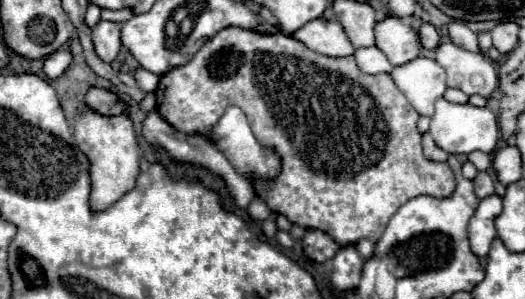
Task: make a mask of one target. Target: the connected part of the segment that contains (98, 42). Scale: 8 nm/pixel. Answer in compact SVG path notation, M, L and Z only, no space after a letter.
M100 21L94 31L92 31L92 45L96 55L106 61L112 63L122 47L120 43L120 23L110 23L110 21Z

